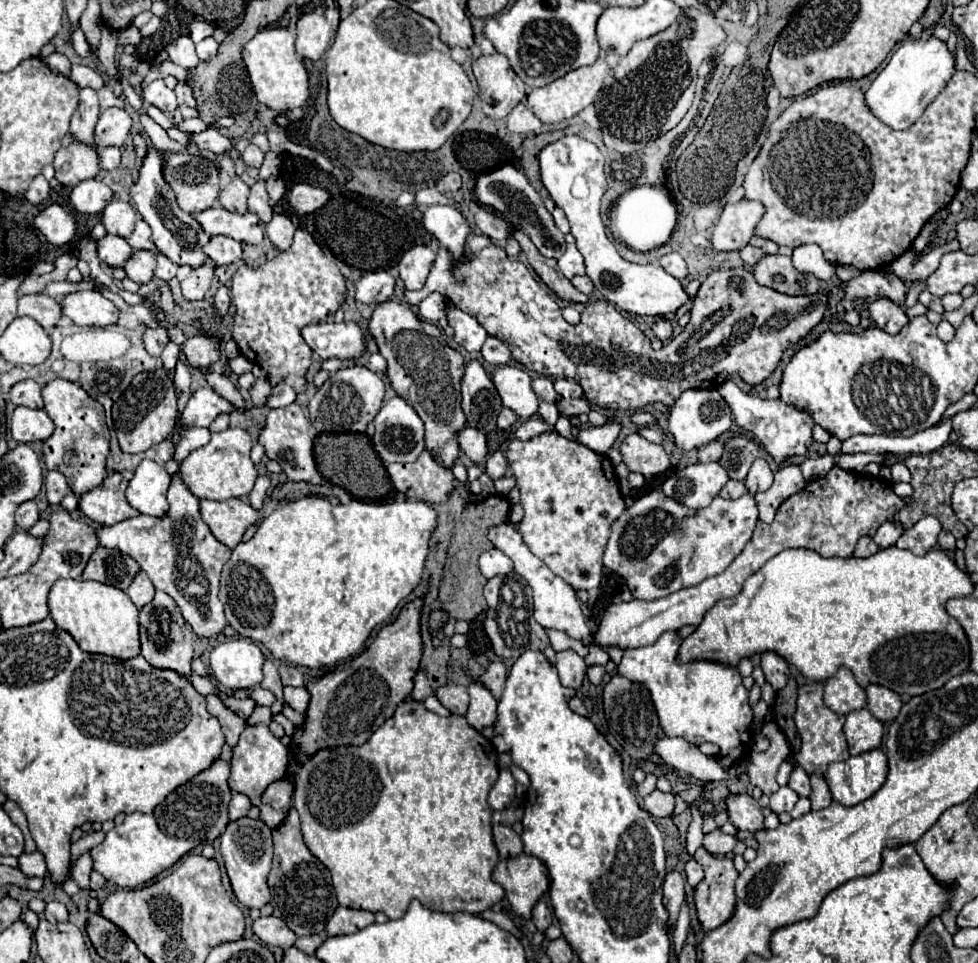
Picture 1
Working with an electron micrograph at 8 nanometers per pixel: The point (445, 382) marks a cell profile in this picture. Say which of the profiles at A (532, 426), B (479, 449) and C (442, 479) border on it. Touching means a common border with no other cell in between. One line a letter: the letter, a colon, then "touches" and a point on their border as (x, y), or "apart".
A: apart
B: touches (457, 438)
C: touches (436, 460)

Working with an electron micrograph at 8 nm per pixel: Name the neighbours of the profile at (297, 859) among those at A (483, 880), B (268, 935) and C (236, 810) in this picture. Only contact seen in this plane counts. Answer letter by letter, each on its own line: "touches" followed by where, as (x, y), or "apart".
A: touches (316, 856)
B: touches (286, 923)
C: apart

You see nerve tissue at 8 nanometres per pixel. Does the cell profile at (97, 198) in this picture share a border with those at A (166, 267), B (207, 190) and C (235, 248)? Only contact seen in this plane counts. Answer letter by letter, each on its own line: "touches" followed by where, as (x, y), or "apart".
A: apart
B: apart
C: apart

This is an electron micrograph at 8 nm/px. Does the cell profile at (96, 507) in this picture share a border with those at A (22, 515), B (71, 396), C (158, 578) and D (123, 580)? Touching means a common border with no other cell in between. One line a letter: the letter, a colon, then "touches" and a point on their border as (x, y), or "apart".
A: apart
B: touches (95, 487)
C: touches (119, 521)
D: apart

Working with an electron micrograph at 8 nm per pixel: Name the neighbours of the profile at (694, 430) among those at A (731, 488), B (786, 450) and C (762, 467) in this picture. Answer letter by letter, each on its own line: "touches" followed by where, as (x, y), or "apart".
A: apart
B: touches (726, 403)
C: apart

